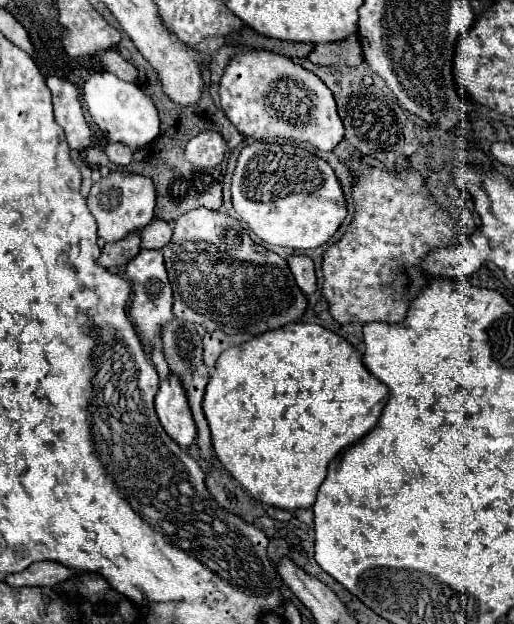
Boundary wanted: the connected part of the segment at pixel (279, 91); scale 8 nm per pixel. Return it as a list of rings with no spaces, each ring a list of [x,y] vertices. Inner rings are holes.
[[[247,51],[233,57],[219,81],[219,97],[227,119],[245,137],[309,141],[319,151],[331,151],[345,133],[329,87],[289,57],[271,51]]]

